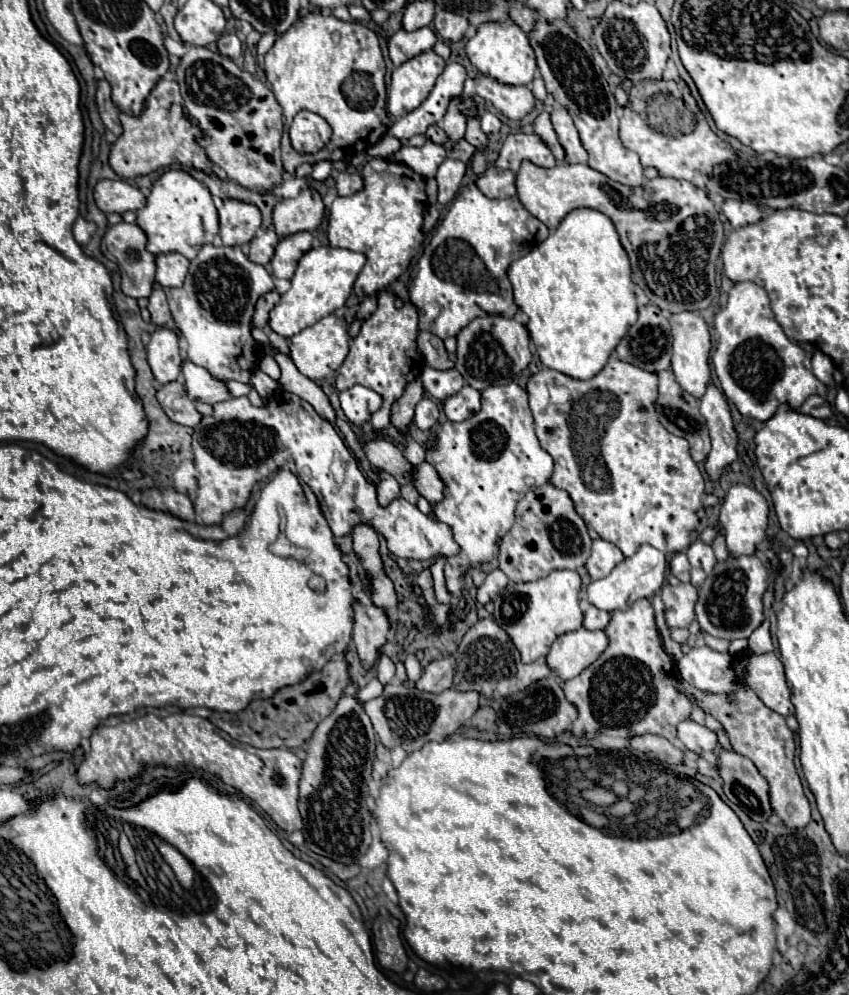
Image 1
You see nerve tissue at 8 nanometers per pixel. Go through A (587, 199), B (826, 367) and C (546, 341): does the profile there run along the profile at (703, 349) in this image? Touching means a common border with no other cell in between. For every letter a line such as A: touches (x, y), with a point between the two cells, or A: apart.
A: touches (684, 310)
B: apart
C: apart

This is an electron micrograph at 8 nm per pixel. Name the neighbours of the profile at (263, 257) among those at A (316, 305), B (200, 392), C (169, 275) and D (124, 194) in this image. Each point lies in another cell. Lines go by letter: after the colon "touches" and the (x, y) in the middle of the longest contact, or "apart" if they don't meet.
A: apart
B: apart
C: apart
D: apart

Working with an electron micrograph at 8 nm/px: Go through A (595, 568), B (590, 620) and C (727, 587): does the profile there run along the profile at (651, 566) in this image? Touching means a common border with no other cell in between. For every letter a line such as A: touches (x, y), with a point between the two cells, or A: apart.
A: touches (610, 572)
B: touches (602, 609)
C: apart

